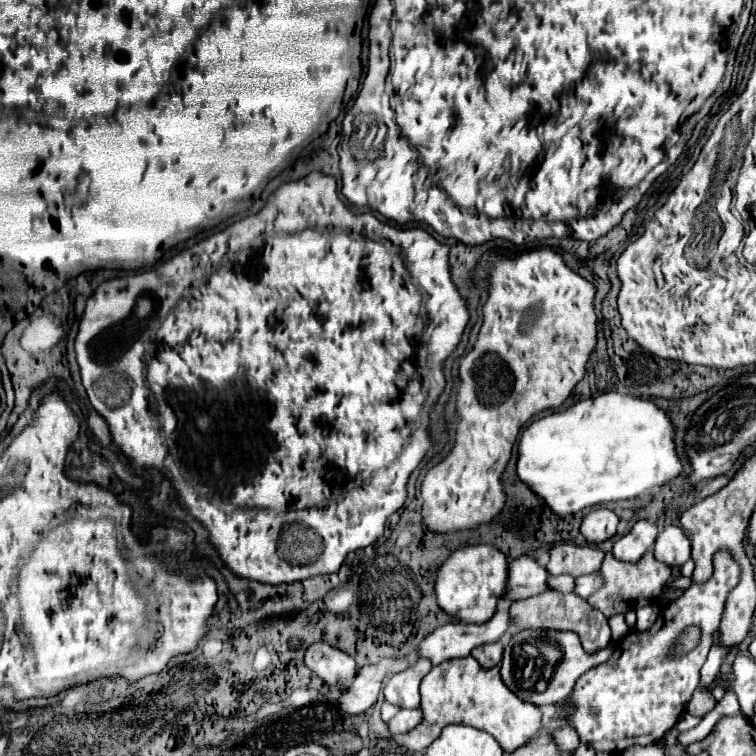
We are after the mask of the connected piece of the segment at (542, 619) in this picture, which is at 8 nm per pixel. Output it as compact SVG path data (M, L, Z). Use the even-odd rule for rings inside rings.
M548 590L548 592L542 592L540 596L532 596L532 598L526 598L526 600L512 602L510 616L512 616L512 624L520 630L524 630L524 628L572 630L580 636L582 646L588 654L594 654L602 648L606 648L608 642L610 642L610 626L608 626L608 620L604 618L604 614L596 612L596 608L592 608L586 600L582 600L574 592L564 594L560 590Z

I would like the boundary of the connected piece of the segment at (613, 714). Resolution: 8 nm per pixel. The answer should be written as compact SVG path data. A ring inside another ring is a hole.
M724 548L716 552L713 566L714 572L708 582L692 584L682 592L682 596L668 602L650 630L630 632L624 636L606 662L588 670L576 682L570 696L574 702L572 726L580 734L582 742L590 744L598 752L618 752L616 744L628 746L636 738L642 738L642 742L658 742L670 728L674 728L700 682L700 668L706 662L712 634L720 624L724 600L740 582L740 564L736 564L732 554L724 552ZM690 624L702 628L700 646L680 660L666 658L670 644L678 638L680 630Z

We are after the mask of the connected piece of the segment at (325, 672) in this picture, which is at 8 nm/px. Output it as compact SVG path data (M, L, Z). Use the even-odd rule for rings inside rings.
M316 642L306 650L304 664L328 684L346 684L356 676L356 662L342 650Z

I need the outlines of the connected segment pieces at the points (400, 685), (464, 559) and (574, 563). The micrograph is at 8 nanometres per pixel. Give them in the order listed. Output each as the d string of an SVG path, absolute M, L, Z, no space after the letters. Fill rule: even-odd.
M418 658L412 666L408 666L406 670L394 674L386 686L384 686L384 696L388 702L400 706L400 708L418 708L420 706L420 682L422 678L430 672L432 662Z
M488 544L460 548L452 552L438 570L436 602L446 614L464 624L484 624L486 620L492 618L496 600L506 590L506 572L508 572L508 560L506 554L500 552L498 548Z
M560 542L552 546L546 568L552 576L570 574L576 578L582 574L598 572L604 556L604 552L596 546L576 546L570 542Z

